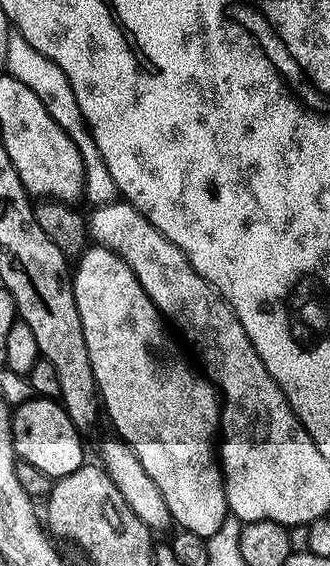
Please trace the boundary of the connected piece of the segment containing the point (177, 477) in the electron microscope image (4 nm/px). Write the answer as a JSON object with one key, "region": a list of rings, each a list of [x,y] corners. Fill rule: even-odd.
{"region":[[[89,245],[79,255],[71,271],[72,295],[86,336],[86,352],[94,368],[94,380],[103,413],[112,421],[117,435],[131,446],[142,460],[142,468],[150,472],[150,480],[158,484],[172,513],[172,521],[181,530],[189,530],[207,540],[222,527],[228,512],[224,471],[220,469],[214,439],[220,424],[220,399],[216,387],[203,373],[191,370],[184,362],[172,362],[172,338],[160,309],[146,296],[132,266],[113,250]]]}

